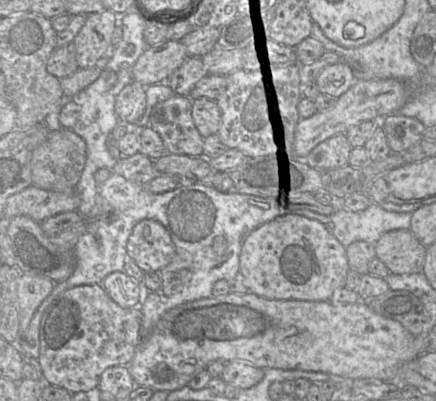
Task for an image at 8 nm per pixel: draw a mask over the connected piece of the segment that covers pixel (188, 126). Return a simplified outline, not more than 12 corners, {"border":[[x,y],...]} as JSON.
{"border":[[189,97],[156,104],[149,126],[166,153],[202,156]]}

